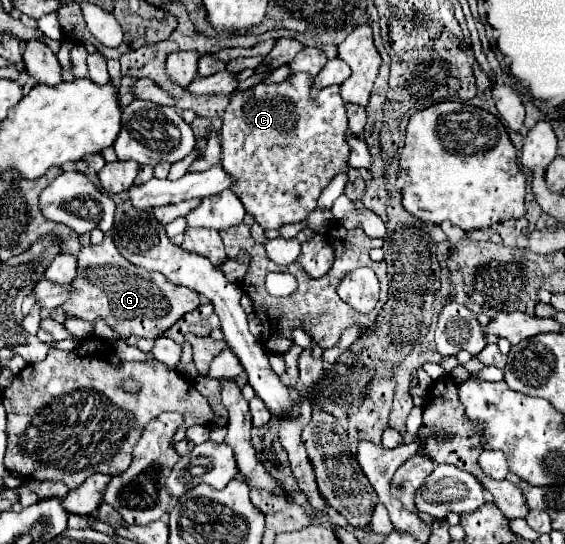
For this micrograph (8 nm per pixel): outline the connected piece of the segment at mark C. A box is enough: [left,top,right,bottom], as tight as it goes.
[220,74,348,230]

